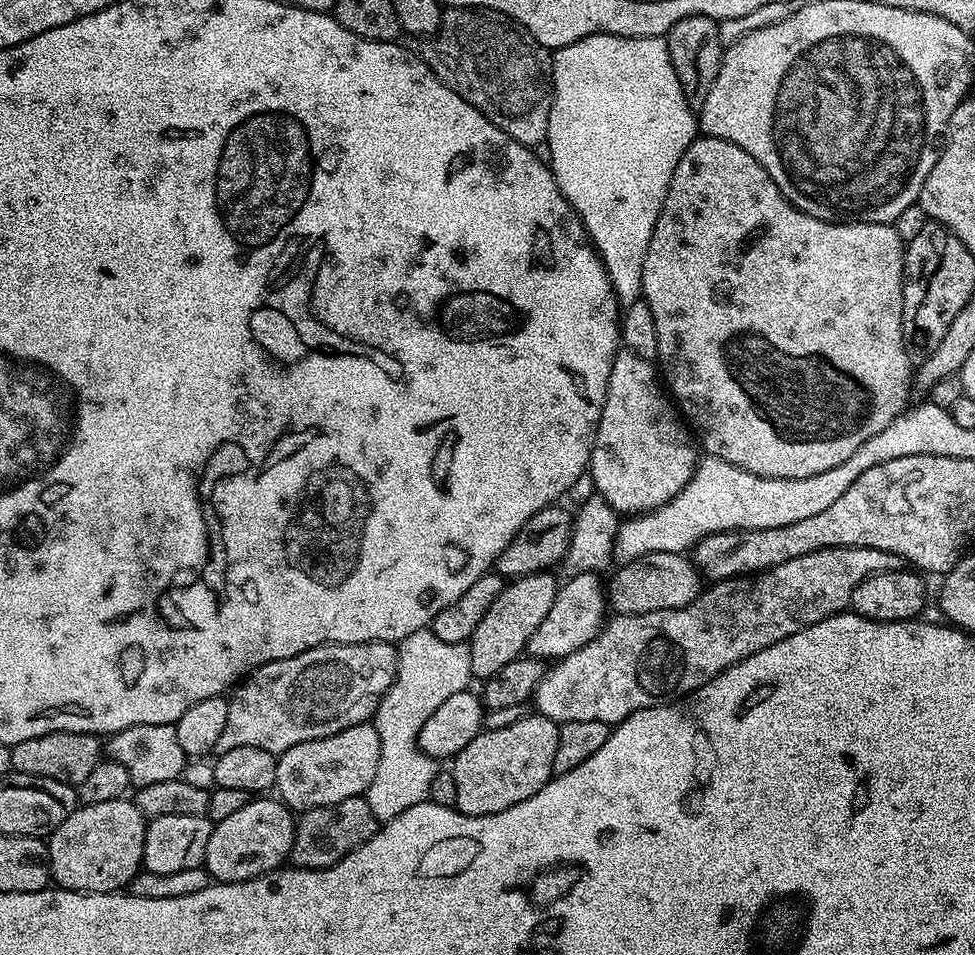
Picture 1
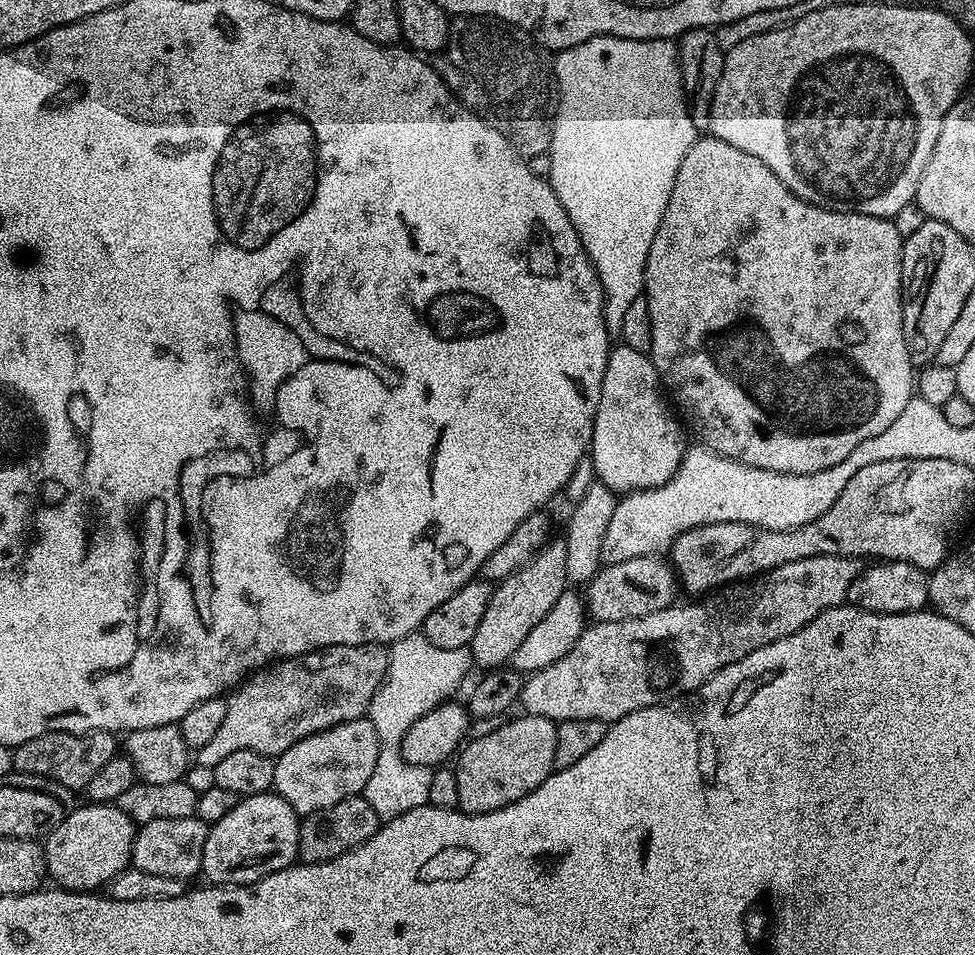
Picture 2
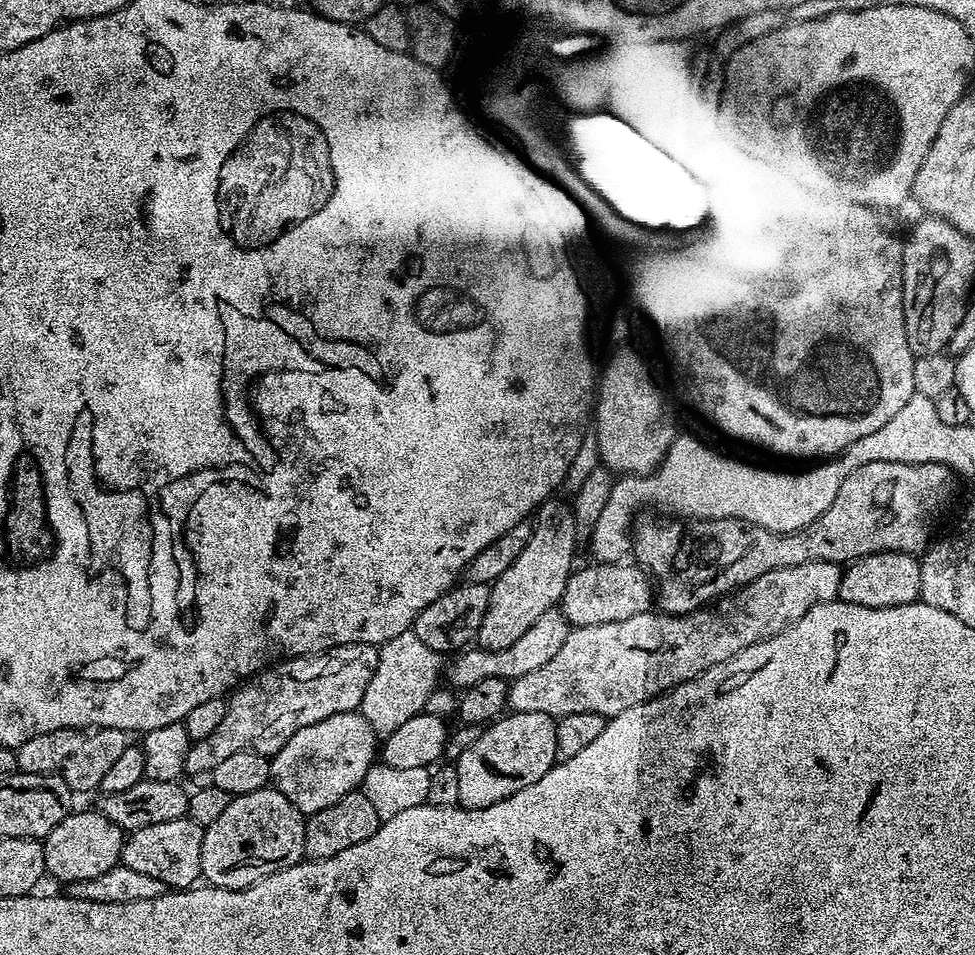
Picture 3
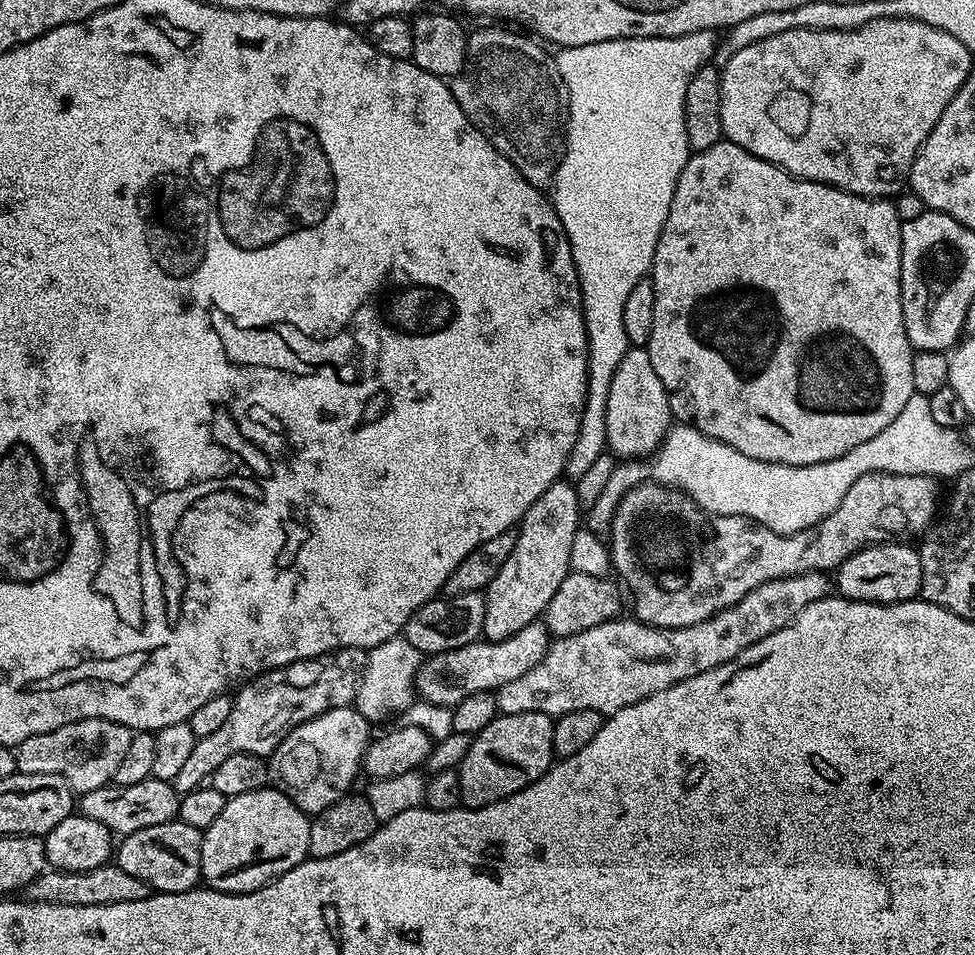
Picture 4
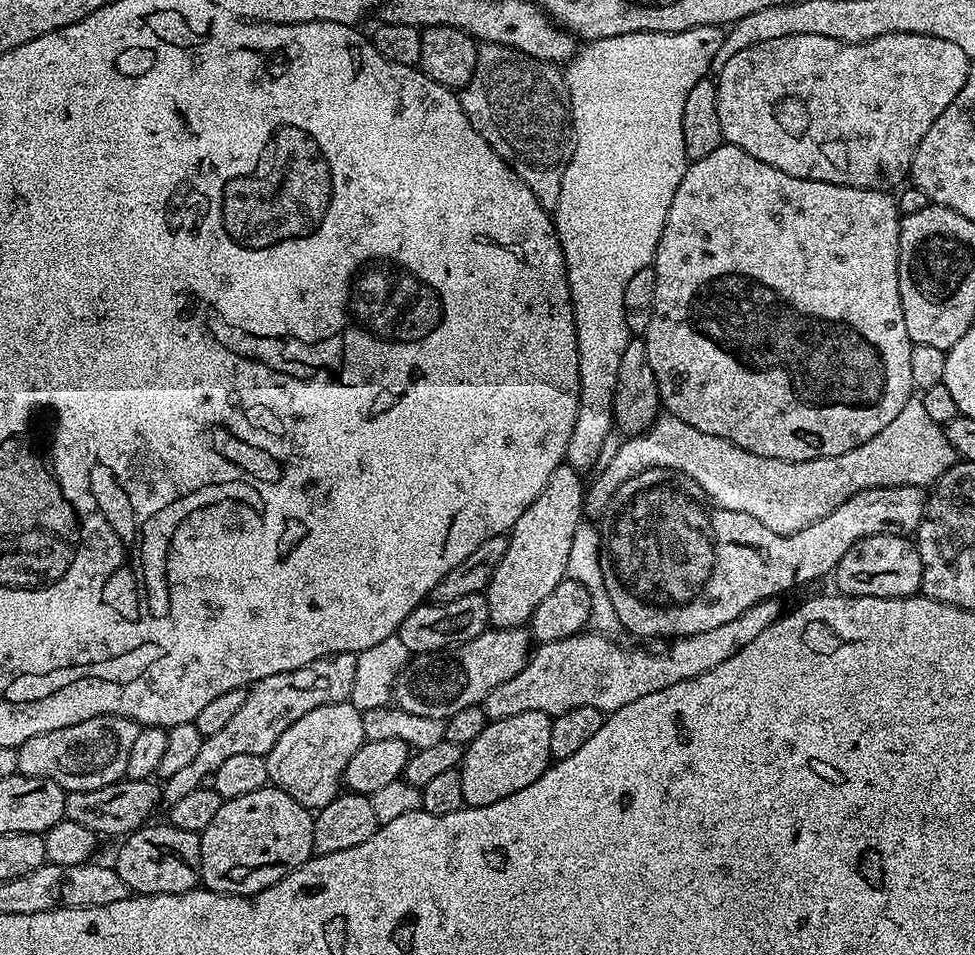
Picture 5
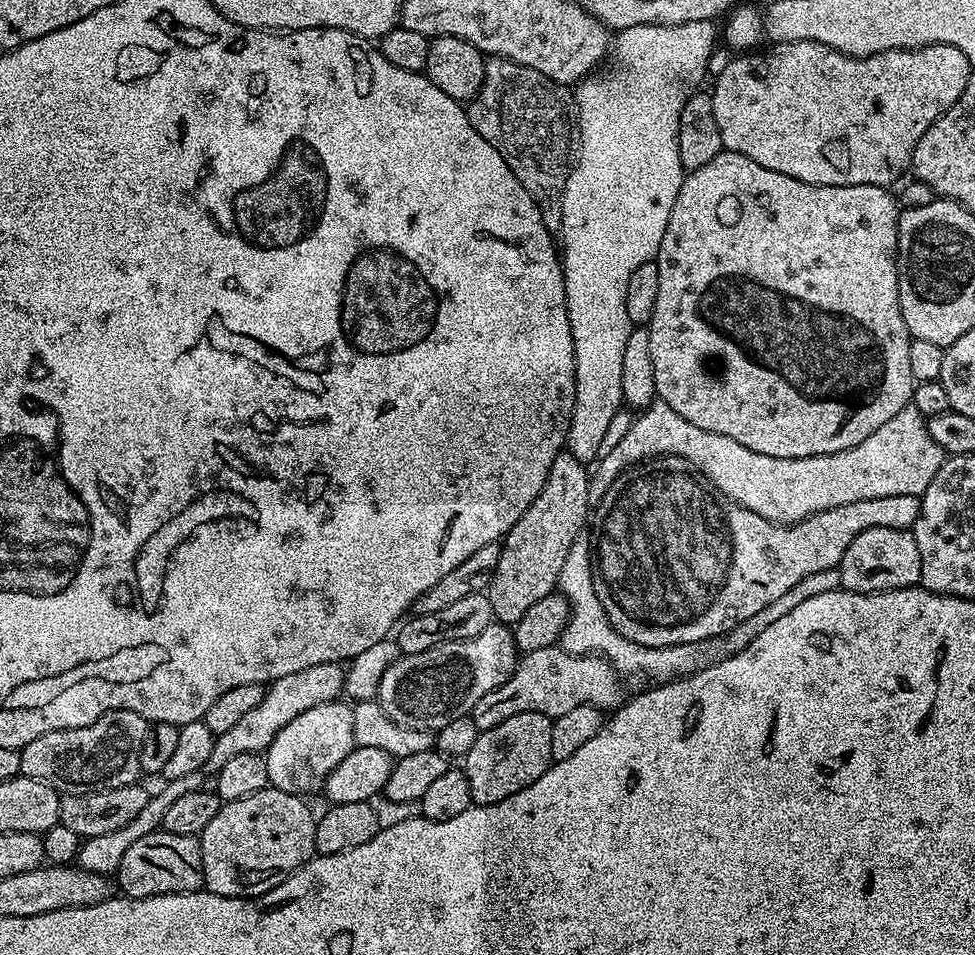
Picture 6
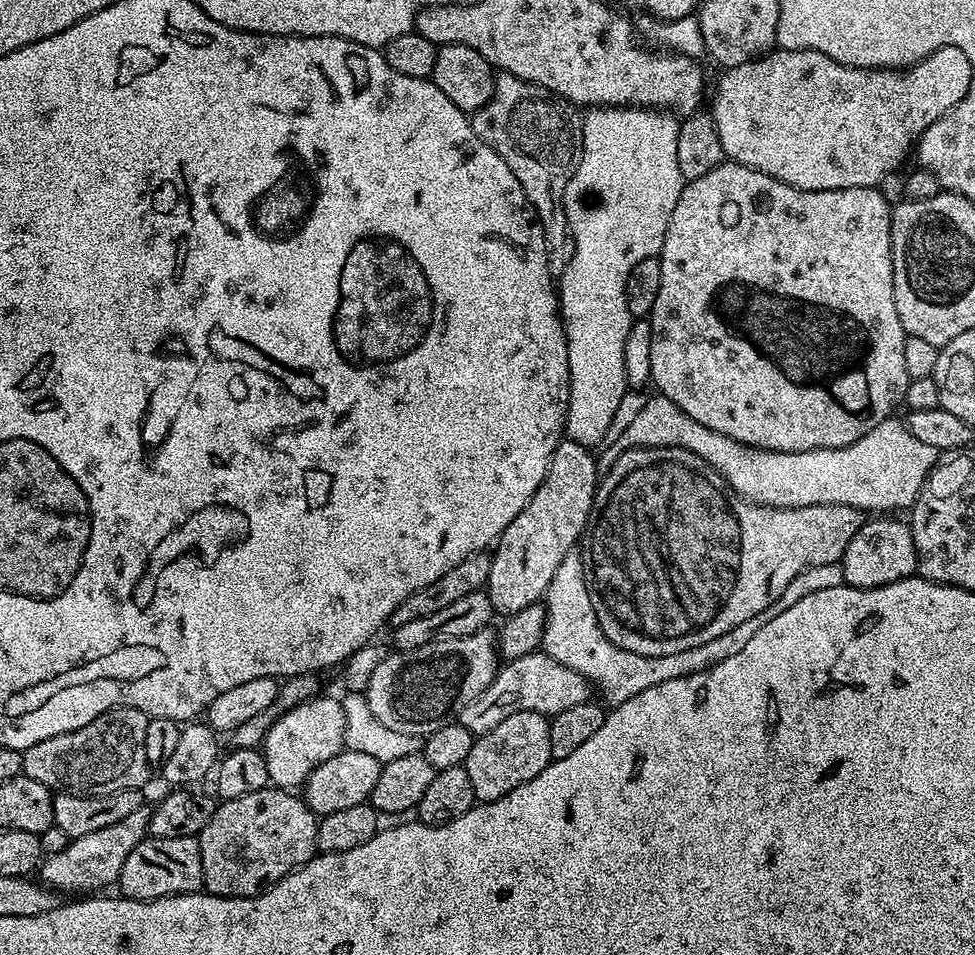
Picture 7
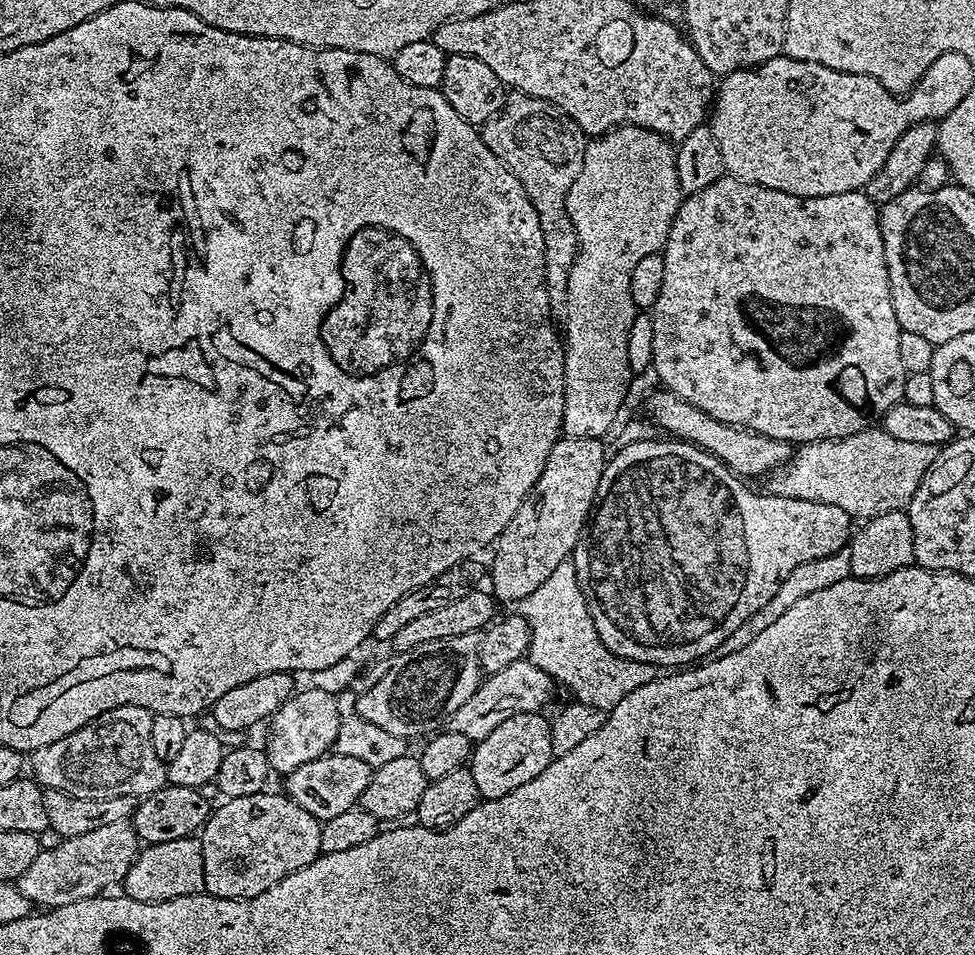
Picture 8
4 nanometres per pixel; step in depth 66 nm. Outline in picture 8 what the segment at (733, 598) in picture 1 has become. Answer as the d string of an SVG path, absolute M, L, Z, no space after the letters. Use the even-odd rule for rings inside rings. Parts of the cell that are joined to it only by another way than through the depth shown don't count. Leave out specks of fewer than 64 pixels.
M525 658L510 662L506 670L498 670L498 674L481 679L478 690L474 690L474 694L470 694L470 698L466 698L466 702L462 702L462 706L458 706L458 710L454 710L454 714L448 717L447 731L466 734L466 738L473 742L486 738L494 726L506 722L506 718L514 714L540 712L543 704L551 702L552 688L554 682L546 670L534 666L531 660Z

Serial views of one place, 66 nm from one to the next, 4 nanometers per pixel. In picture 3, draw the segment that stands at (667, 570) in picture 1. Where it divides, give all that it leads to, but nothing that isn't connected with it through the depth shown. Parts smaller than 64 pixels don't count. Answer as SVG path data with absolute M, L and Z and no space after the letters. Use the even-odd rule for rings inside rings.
M590 564L589 568L577 567L573 571L558 605L558 611L572 628L602 626L606 622L626 622L626 618L634 618L634 614L642 614L653 607L654 581L639 564Z

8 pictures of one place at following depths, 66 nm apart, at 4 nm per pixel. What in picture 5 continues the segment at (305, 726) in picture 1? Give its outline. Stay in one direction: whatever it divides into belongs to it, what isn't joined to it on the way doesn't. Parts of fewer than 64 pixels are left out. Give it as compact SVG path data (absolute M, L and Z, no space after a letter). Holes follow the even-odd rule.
M339 652L337 656L324 656L312 664L302 666L298 670L290 670L282 674L270 674L270 678L262 678L257 684L247 689L248 697L242 707L235 712L234 718L226 722L225 728L215 734L204 737L198 755L178 774L163 781L162 800L165 805L178 802L178 798L190 794L190 790L201 788L202 778L206 774L215 774L218 766L226 762L226 758L234 754L258 754L267 757L268 751L282 738L282 734L302 714L310 710L318 710L318 706L343 704L352 695L354 686L354 670L356 656L350 652Z

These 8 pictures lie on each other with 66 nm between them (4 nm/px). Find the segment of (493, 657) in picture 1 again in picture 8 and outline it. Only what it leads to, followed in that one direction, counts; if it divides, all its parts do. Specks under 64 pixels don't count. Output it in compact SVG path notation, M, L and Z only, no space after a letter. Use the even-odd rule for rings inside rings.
M561 435L557 440L554 450L550 450L550 458L546 458L546 466L542 466L538 482L534 482L534 486L528 491L528 497L524 499L522 506L518 506L518 514L510 518L510 526L502 530L502 534L495 542L496 557L492 560L492 568L490 564L490 580L492 576L490 591L501 605L519 605L521 600L534 594L534 590L538 590L538 586L542 586L546 578L550 578L550 573L561 562L571 557L577 542L580 541L580 535L584 533L588 516L592 513L592 503L605 463L606 445L601 439Z

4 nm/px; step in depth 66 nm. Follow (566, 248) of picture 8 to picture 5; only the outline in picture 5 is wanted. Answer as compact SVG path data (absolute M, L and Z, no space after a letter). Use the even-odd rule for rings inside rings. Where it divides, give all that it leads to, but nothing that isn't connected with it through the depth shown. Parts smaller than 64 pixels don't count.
M481 43L476 49L474 78L470 78L466 87L459 89L458 95L466 118L470 118L470 126L474 126L474 130L478 130L489 146L512 167L514 174L530 186L541 206L549 214L555 213L558 194L562 194L562 174L566 174L574 143L572 107L563 71L555 64L535 60L501 44Z

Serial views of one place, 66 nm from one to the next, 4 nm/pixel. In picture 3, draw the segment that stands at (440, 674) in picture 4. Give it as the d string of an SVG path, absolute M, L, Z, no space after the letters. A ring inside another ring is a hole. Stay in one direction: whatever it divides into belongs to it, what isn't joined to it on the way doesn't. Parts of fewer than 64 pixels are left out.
M558 610L547 612L542 614L542 618L538 618L538 622L534 622L534 626L530 626L530 630L526 630L526 634L522 634L522 638L518 638L518 642L514 642L514 646L510 646L506 650L487 652L485 648L476 646L471 650L461 651L453 659L457 659L453 664L451 661L446 672L446 680L449 680L448 684L456 690L474 686L474 682L482 682L484 678L498 678L509 682L517 680L522 678L522 674L530 674L533 670L546 666L546 662L550 662L550 658L554 658L554 654L558 654L562 642L566 642L569 631L570 625L564 619L564 615Z

